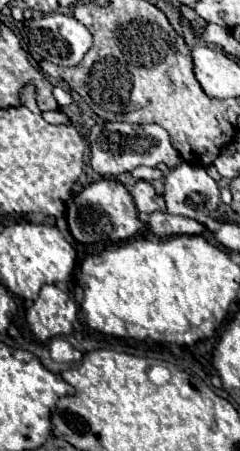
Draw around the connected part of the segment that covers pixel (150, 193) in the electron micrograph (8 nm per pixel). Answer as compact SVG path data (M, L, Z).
M136 181L134 189L132 189L132 197L136 201L136 207L140 213L154 213L158 211L158 203L156 203L156 189L152 187L152 183L148 181Z

